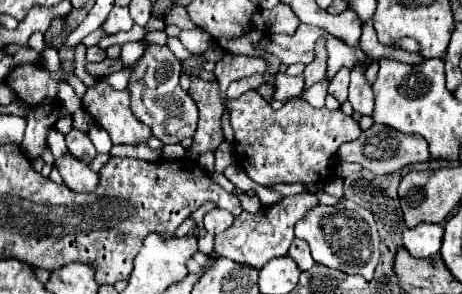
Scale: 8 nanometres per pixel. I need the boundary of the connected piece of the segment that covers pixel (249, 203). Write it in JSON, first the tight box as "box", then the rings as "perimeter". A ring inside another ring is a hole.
{"box":[239,193,263,213],"perimeter":[[[240,193],[239,197],[244,211],[257,213],[263,207],[257,196],[248,196],[245,193]]]}

